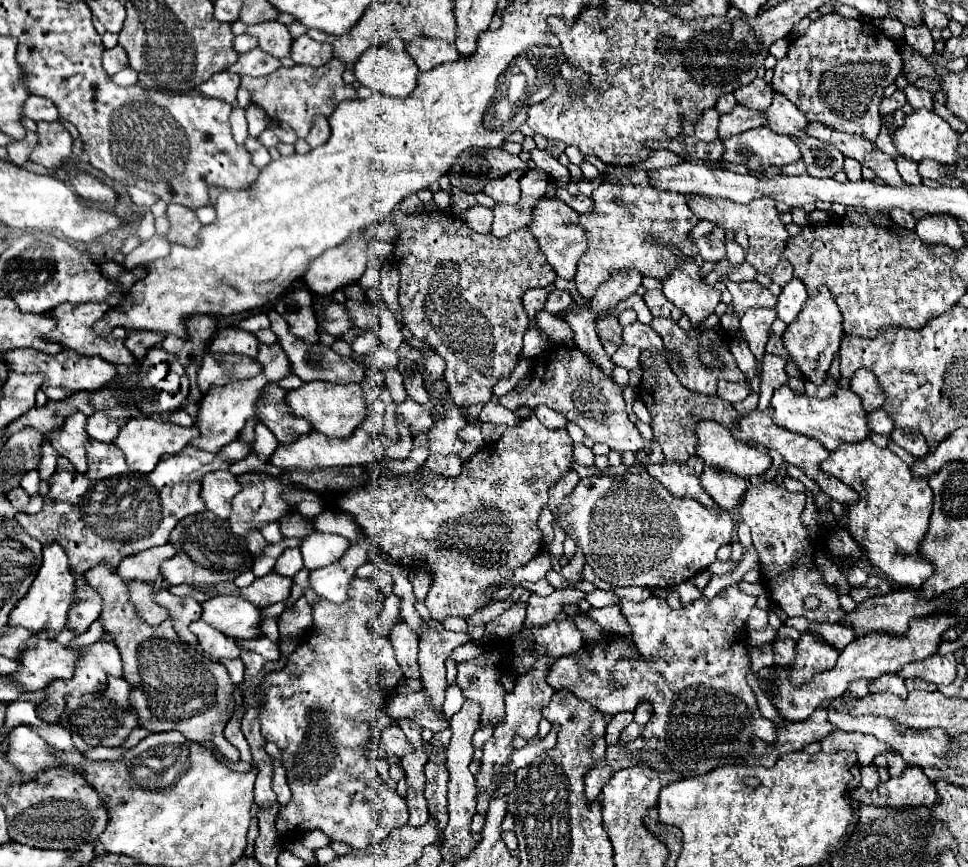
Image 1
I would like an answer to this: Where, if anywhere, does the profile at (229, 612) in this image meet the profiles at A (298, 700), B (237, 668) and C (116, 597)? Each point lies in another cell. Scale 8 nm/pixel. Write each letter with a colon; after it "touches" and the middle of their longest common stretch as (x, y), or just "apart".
A: apart
B: apart
C: apart

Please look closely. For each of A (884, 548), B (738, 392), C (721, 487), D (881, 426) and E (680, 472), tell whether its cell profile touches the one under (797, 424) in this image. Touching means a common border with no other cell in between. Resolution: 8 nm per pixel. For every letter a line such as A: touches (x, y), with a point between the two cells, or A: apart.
A: touches (848, 442)
B: apart
C: apart
D: touches (866, 424)
E: apart

